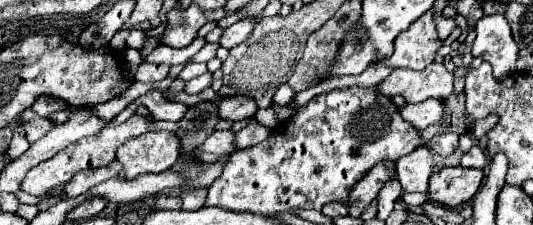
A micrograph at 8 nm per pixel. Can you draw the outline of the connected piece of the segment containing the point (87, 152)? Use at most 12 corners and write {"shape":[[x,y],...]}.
{"shape":[[132,114],[120,126],[60,150],[34,166],[20,190],[42,196],[80,170],[108,166],[124,140],[154,118]]}

